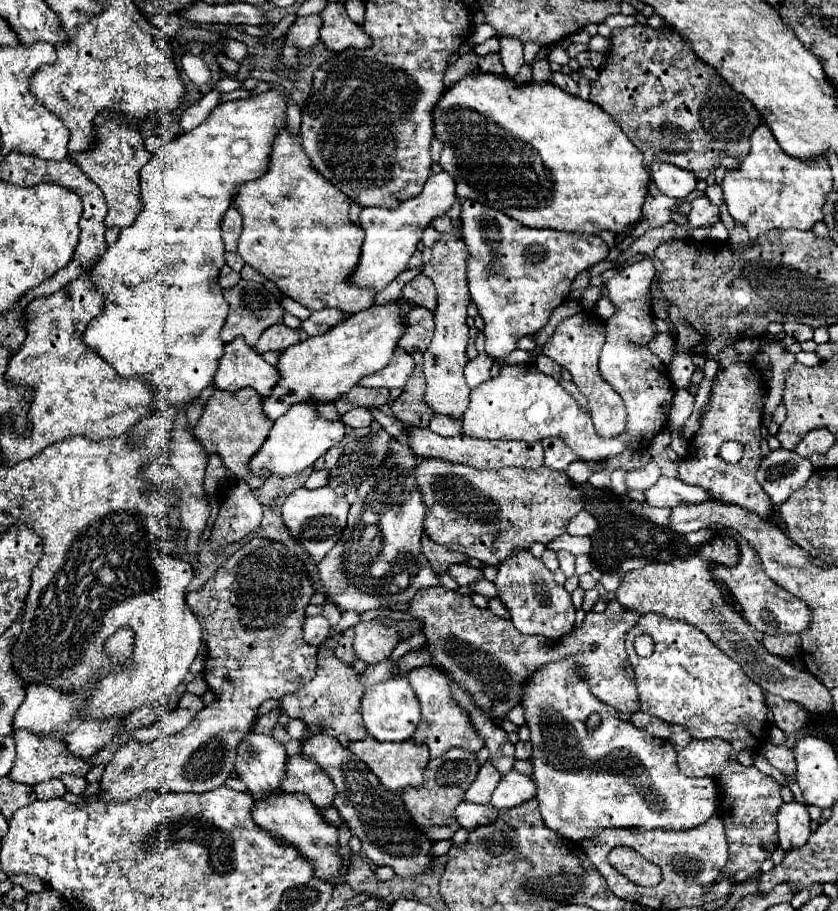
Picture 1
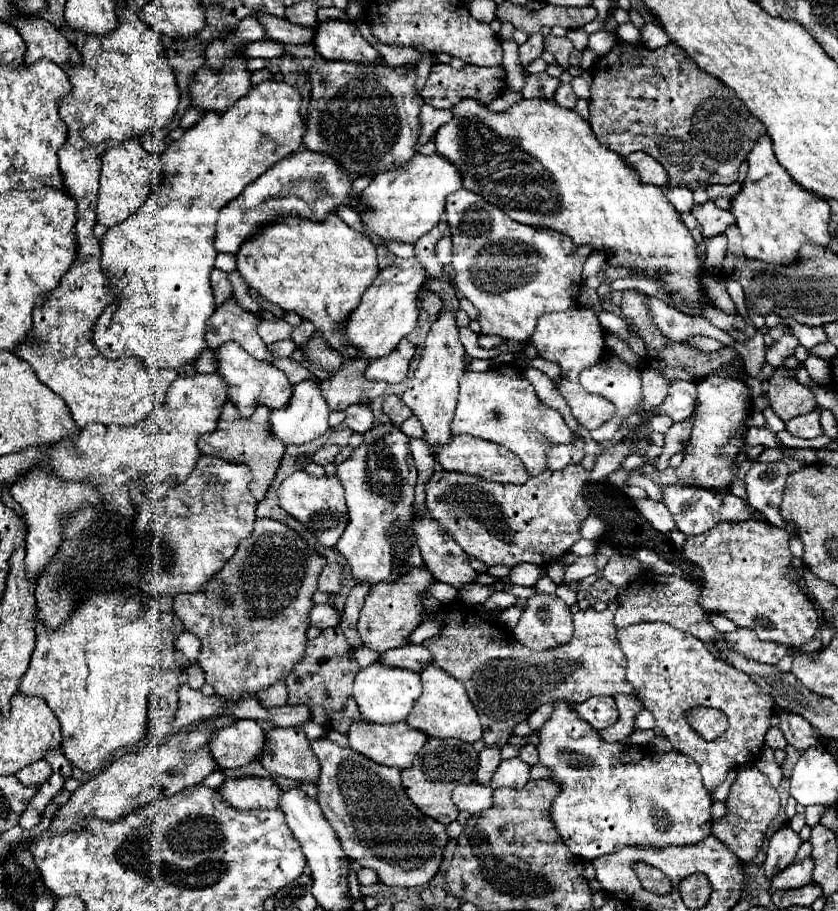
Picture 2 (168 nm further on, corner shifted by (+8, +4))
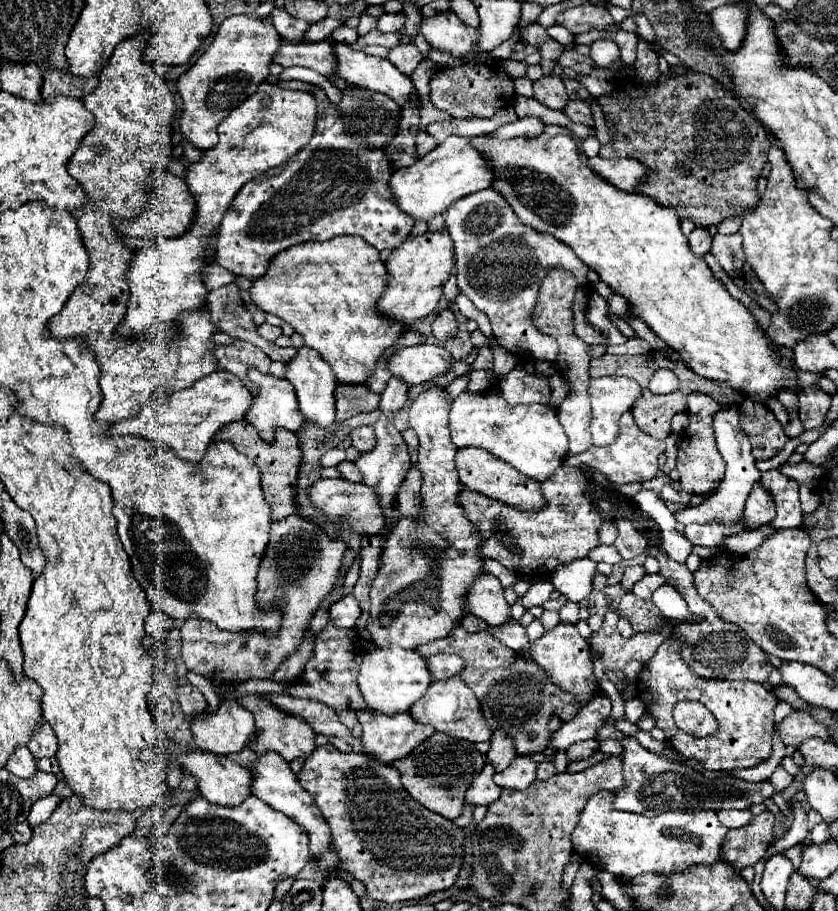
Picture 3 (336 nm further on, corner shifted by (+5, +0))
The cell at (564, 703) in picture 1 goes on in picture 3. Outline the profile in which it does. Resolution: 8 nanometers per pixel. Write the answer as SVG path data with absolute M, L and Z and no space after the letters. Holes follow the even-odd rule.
M612 792L594 794L584 806L572 836L576 854L600 870L608 870L616 878L634 878L646 872L670 876L676 872L686 872L692 866L712 866L720 858L728 828L718 822L716 812L664 812L662 816L648 818L640 814L618 812L612 808L612 800Z

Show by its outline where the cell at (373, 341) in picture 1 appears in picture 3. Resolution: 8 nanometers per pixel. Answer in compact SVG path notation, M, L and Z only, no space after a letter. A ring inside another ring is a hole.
M448 230L424 232L422 236L408 236L398 248L392 250L386 270L390 274L388 288L380 298L380 314L404 324L414 324L434 312L442 298L442 288L454 268L454 248Z

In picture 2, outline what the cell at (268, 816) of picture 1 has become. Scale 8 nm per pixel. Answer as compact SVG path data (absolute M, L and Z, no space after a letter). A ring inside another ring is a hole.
M229 778L219 788L223 800L229 802L237 810L275 810L279 808L279 798L283 794L281 786L273 778Z

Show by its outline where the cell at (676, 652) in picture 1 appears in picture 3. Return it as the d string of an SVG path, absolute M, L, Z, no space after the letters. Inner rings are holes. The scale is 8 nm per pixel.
M668 638L656 652L656 656L644 664L636 692L644 702L646 712L654 716L656 726L664 730L670 746L688 760L700 762L706 770L734 770L734 768L752 768L762 764L772 754L772 734L774 734L774 708L778 698L774 690L758 682L746 680L702 680L696 674L690 674L686 662L678 658L682 640ZM682 700L696 700L704 704L714 718L718 720L718 730L708 738L694 738L674 724L672 708Z

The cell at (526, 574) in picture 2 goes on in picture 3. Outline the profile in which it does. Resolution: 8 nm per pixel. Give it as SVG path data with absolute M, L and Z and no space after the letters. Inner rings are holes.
M534 582L530 590L522 596L522 606L528 610L532 606L540 606L550 598L550 592L554 590L552 582Z

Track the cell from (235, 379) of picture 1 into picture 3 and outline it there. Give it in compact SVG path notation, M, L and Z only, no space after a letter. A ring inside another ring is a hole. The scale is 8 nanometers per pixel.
M250 368L250 374L248 378L258 384L260 392L254 396L254 402L252 402L252 410L248 410L246 414L246 420L260 432L260 436L266 440L266 442L274 442L274 432L278 428L284 428L284 430L290 430L290 432L300 432L306 418L302 416L300 408L298 408L298 400L296 400L296 394L294 394L294 388L290 386L290 382L282 380L282 378L276 378L272 374L262 374L258 372L256 368Z

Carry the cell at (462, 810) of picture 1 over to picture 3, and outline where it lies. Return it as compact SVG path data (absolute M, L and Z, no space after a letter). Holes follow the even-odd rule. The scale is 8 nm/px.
M486 760L480 776L472 782L472 786L470 786L468 792L466 792L466 802L472 802L472 804L480 806L480 804L492 804L494 800L498 800L502 788L494 784L494 780L492 780L494 772L496 772L496 770L494 770L492 762Z

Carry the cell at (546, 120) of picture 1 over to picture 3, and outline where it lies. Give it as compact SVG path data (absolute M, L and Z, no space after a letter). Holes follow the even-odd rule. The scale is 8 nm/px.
M548 126L546 134L538 138L538 142L530 142L530 138L486 142L486 136L476 136L474 142L490 150L490 158L494 158L494 172L498 174L492 188L510 202L518 218L534 230L552 234L566 242L574 254L612 288L614 294L628 300L628 308L634 316L646 322L660 340L682 354L682 362L696 374L718 384L726 382L760 404L766 404L768 398L774 398L784 388L798 390L794 362L780 356L778 346L766 336L750 310L726 292L726 288L714 278L706 260L694 256L688 246L688 238L680 230L680 220L674 210L666 210L656 202L650 202L650 198L642 198L638 194L618 192L614 186L608 186L608 182L602 182L602 178L588 168L588 158L578 150L580 140L572 138L568 128Z

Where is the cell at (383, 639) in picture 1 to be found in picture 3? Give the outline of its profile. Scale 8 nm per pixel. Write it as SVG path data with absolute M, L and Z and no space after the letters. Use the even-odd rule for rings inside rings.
M430 388L422 392L410 406L410 426L418 434L420 448L418 448L418 468L422 470L422 510L416 518L400 516L396 526L386 534L380 568L370 588L370 624L372 642L376 646L402 646L402 648L418 648L430 640L446 638L462 618L468 616L466 612L466 592L474 584L476 576L486 574L484 570L484 556L480 552L482 538L476 526L468 520L466 512L458 502L458 494L462 492L462 484L458 480L458 472L454 468L456 446L450 442L448 430L448 412L450 400L444 388Z

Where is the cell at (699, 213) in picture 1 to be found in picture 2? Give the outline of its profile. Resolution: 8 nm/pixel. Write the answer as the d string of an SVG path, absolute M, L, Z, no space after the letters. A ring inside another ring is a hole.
M711 200L703 202L703 204L695 204L691 214L697 218L697 222L701 224L703 236L717 236L721 232L725 232L727 226L735 224L735 218L729 210L721 210L717 208Z

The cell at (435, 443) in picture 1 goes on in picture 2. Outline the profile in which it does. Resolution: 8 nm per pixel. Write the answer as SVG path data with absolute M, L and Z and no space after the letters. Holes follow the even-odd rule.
M453 436L447 444L439 446L439 452L435 456L435 462L445 468L445 470L453 470L453 472L465 472L465 474L475 474L481 476L485 480L491 482L511 482L511 484L523 484L529 474L523 466L523 462L507 448L503 448L501 444L483 440L483 438L475 438L475 436Z

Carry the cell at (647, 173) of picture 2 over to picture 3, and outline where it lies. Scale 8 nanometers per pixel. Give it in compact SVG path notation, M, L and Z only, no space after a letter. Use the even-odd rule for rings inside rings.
M600 156L590 158L590 170L596 172L602 180L610 182L618 190L624 192L634 192L638 182L642 182L642 170L644 164L632 158L622 158L622 160L606 160Z

